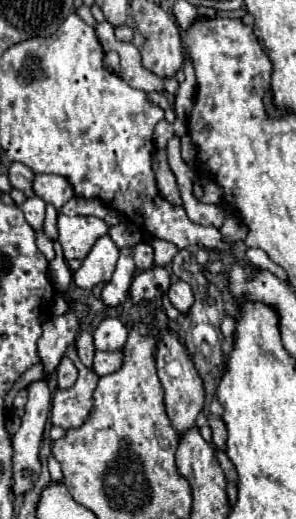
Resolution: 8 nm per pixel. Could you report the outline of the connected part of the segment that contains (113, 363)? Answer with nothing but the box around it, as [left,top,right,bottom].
[93,350,123,376]

